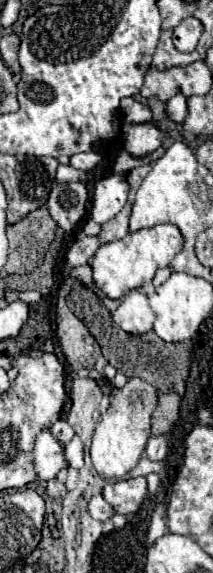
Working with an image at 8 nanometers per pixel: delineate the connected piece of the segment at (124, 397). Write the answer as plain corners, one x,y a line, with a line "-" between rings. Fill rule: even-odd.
130,378
128,384
116,392
112,406
102,414
102,420
94,430
90,446
92,464
100,478
118,480
136,468
150,438
150,414
156,410
156,402
158,390
142,378

